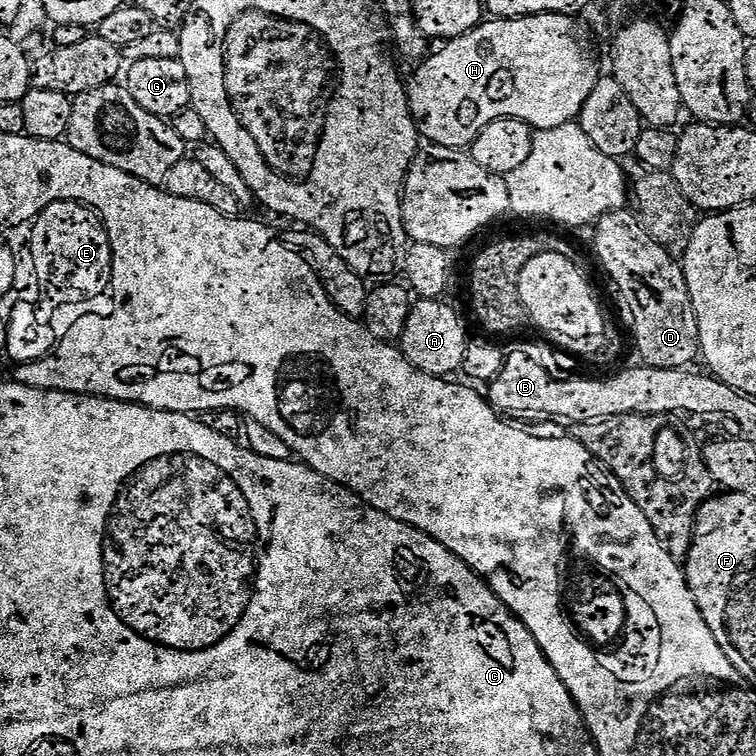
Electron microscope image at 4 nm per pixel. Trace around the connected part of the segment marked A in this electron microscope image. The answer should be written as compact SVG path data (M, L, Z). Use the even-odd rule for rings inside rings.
M417 299L410 310L410 318L406 322L406 330L398 342L404 356L418 370L431 376L452 378L464 366L470 333L464 329L464 320L443 299Z

